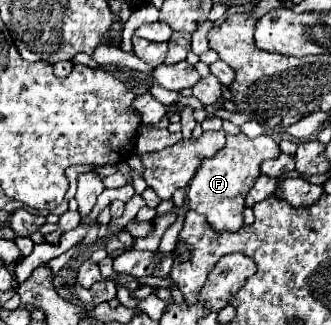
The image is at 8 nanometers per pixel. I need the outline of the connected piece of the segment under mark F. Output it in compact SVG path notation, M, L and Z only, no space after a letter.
M245 133L227 135L225 147L215 157L205 159L195 177L191 179L191 185L187 187L187 205L193 211L205 215L215 231L239 229L243 225L245 195L255 179L261 175L259 165L265 159L275 159L279 155L279 143L271 135L259 135L255 139L249 139Z

